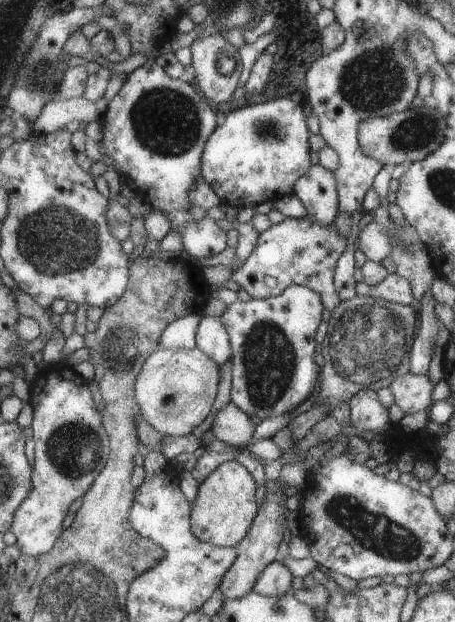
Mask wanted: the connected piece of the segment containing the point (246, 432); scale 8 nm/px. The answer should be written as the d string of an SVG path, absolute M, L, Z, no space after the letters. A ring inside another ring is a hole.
M230 401L214 415L209 428L216 440L234 447L252 443L254 429L255 426L250 422L250 416L238 410Z

